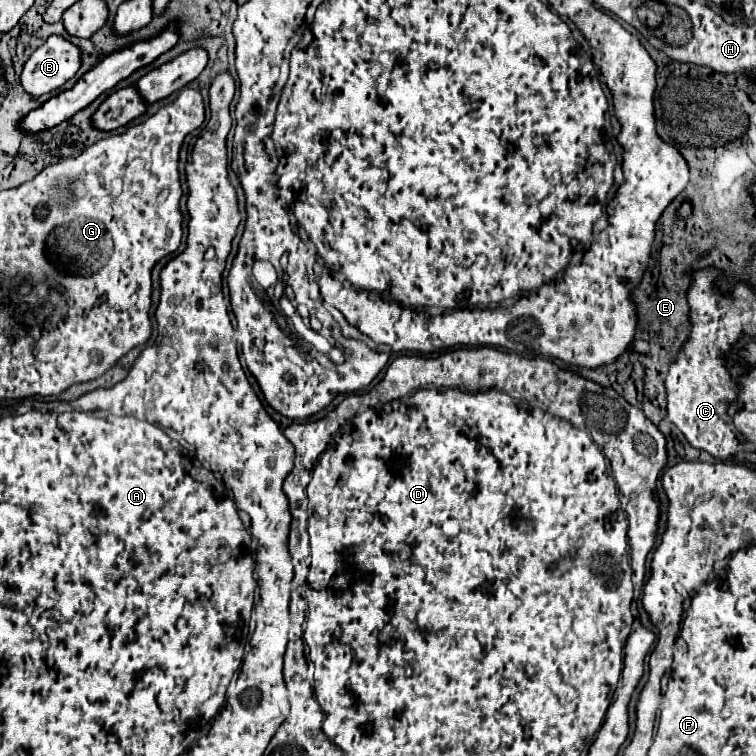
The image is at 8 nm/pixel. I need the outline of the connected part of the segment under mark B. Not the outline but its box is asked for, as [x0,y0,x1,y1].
[20,35,80,97]

